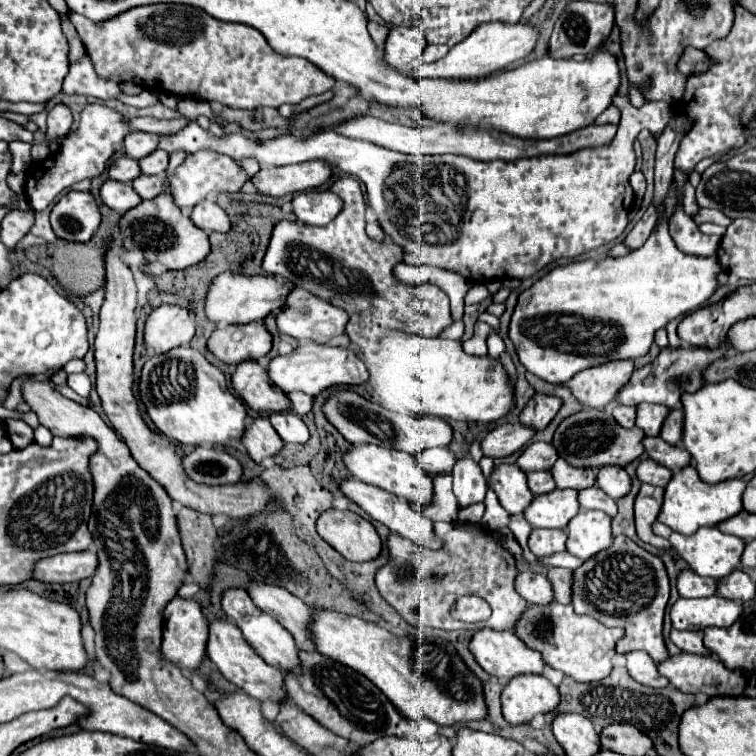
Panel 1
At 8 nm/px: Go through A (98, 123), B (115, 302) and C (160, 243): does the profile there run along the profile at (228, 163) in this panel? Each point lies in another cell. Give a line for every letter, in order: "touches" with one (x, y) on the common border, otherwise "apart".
A: apart
B: apart
C: touches (171, 189)

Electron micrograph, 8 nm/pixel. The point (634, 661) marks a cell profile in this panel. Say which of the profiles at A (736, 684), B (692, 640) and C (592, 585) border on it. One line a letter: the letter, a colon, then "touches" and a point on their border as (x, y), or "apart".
A: touches (662, 674)
B: apart
C: touches (645, 652)

